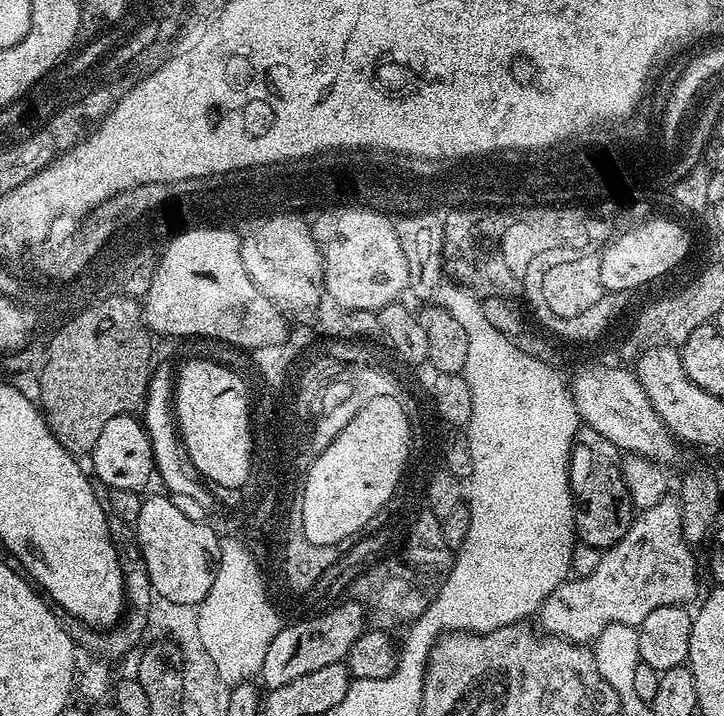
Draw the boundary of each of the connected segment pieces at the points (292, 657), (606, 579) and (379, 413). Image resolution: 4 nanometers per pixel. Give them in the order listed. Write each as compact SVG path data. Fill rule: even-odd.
M359 602L336 611L332 617L325 617L325 620L311 620L301 628L282 630L277 635L276 644L271 644L270 650L266 650L266 658L262 658L258 680L265 684L265 689L271 690L286 686L286 682L294 682L294 678L302 678L302 674L311 674L321 666L341 663L365 630L366 613L364 605Z
M665 498L657 505L641 511L626 530L624 537L613 548L600 552L600 561L592 573L577 575L559 584L544 599L538 609L539 627L549 636L561 636L564 640L573 640L575 644L587 645L595 641L611 624L622 623L639 626L646 618L658 610L658 606L687 605L688 599L696 592L696 556L693 545L687 544L682 532L682 514L679 503Z
M397 404L372 406L368 412L360 412L352 420L352 428L328 448L324 460L316 460L306 478L305 494L302 498L302 526L306 538L315 544L342 542L342 538L356 536L366 527L366 522L374 517L376 508L387 499L390 485L396 484L398 469L404 464L404 443L406 429L404 420L398 412Z

